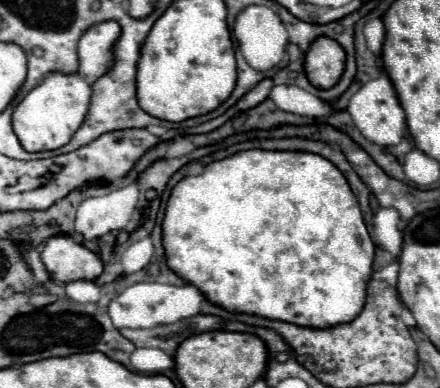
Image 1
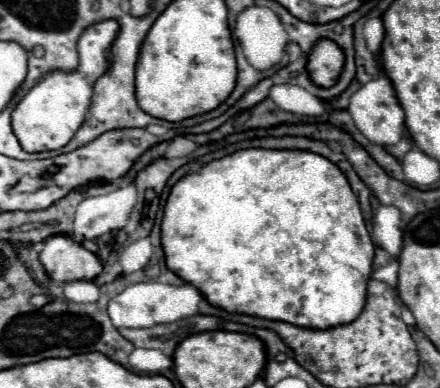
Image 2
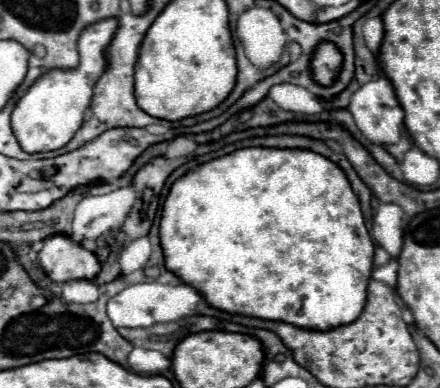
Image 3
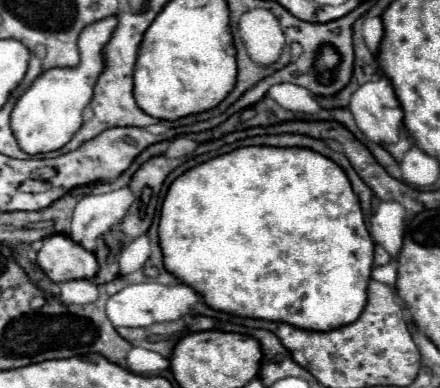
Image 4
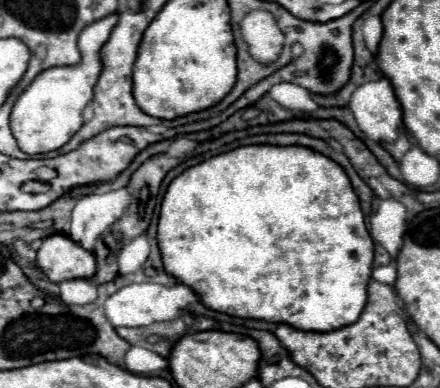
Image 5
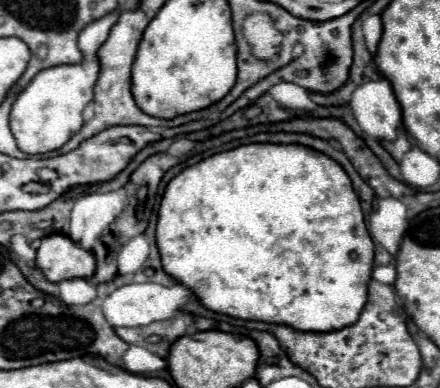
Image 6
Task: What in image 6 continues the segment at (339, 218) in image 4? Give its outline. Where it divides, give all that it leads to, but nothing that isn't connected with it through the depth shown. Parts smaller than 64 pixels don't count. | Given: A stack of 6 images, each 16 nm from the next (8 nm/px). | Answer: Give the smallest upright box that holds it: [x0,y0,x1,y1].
[156,144,374,332]

